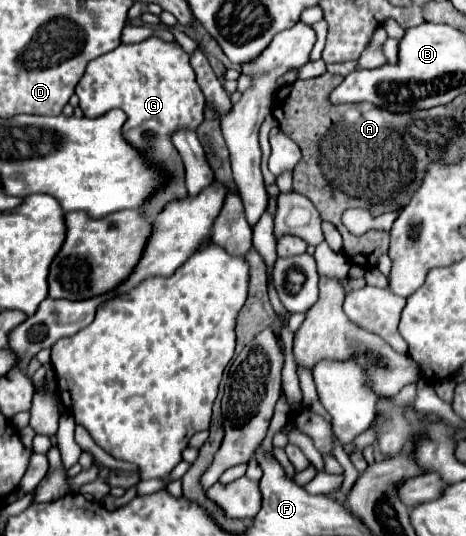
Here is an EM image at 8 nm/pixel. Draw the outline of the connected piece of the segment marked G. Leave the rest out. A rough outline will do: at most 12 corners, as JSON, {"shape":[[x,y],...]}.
{"shape":[[150,36],[88,64],[76,86],[96,118],[170,172],[156,216],[186,194],[170,134],[196,130],[206,98],[188,54]]}

